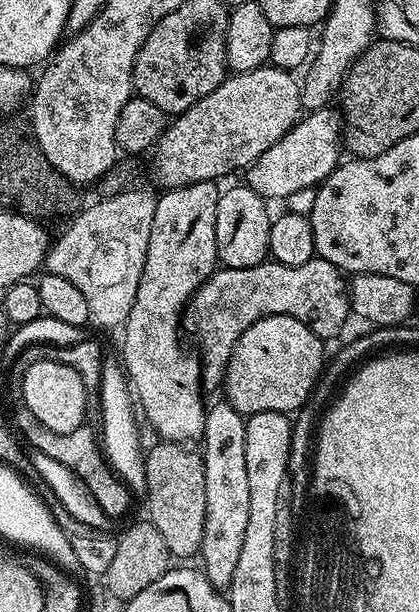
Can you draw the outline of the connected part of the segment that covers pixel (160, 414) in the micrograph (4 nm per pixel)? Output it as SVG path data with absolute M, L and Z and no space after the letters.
M205 180L163 191L158 196L148 254L144 258L144 274L140 274L140 286L136 286L136 302L132 302L132 310L124 325L126 337L122 340L120 361L136 397L137 407L142 416L146 415L147 422L162 435L159 437L163 441L175 444L194 442L201 437L208 407L207 401L202 401L202 361L191 349L190 353L182 345L180 317L196 289L220 264L216 250L216 206L220 195L218 187L215 181Z

